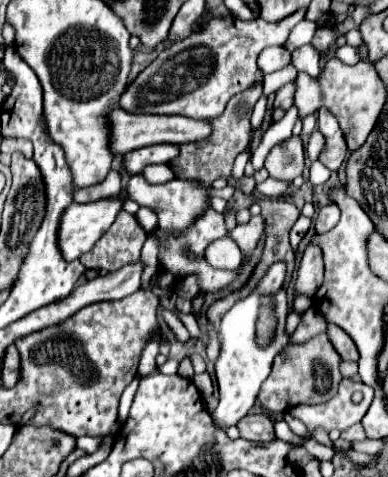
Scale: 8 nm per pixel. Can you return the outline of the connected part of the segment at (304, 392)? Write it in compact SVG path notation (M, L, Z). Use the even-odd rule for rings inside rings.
M317 334L303 344L289 344L275 358L271 376L263 382L263 388L259 392L259 402L269 412L285 412L299 404L323 404L337 394L339 382L343 380L339 364L341 356L325 334Z

